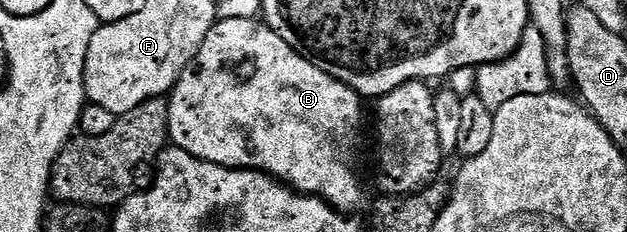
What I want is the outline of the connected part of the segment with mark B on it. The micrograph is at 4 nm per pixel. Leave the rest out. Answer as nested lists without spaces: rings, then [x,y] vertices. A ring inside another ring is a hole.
[[[229,17],[218,20],[211,27],[207,39],[199,47],[199,51],[193,56],[193,62],[183,71],[183,75],[177,80],[168,94],[169,102],[169,141],[187,155],[191,155],[200,161],[213,163],[227,169],[254,169],[256,173],[268,173],[274,179],[280,179],[295,193],[306,197],[319,197],[337,212],[346,215],[352,214],[352,209],[361,201],[361,181],[357,178],[357,148],[361,145],[361,104],[363,98],[356,93],[350,85],[344,85],[339,79],[327,75],[318,65],[301,57],[274,29],[269,28],[264,20],[252,21],[249,17]]]

